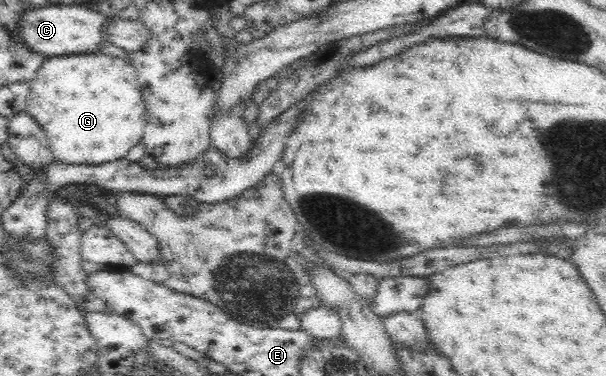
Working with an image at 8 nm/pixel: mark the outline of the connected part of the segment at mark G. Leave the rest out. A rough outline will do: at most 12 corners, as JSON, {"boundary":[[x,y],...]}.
{"boundary":[[50,57],[25,111],[54,162],[130,157],[147,109],[129,57]]}

